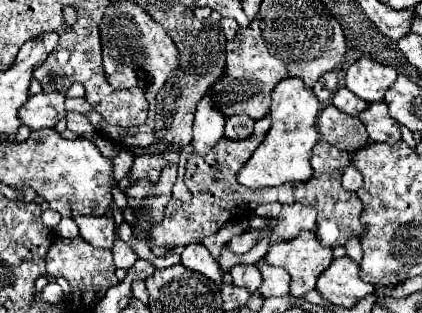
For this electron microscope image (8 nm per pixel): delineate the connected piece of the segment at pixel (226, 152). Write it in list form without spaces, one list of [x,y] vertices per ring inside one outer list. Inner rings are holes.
[[[270,115],[262,117],[254,125],[254,133],[250,139],[244,141],[228,141],[220,139],[218,145],[204,157],[188,157],[186,163],[186,187],[192,193],[192,201],[182,203],[182,201],[172,201],[166,207],[164,221],[152,227],[152,239],[154,245],[164,245],[164,243],[176,243],[176,245],[190,245],[190,243],[202,243],[204,237],[214,235],[228,219],[236,217],[240,213],[240,205],[244,203],[244,209],[254,211],[262,203],[274,203],[278,199],[278,191],[272,187],[264,189],[248,189],[242,187],[236,181],[236,173],[244,167],[246,159],[254,153],[254,149],[264,141],[266,133],[270,129]]]

